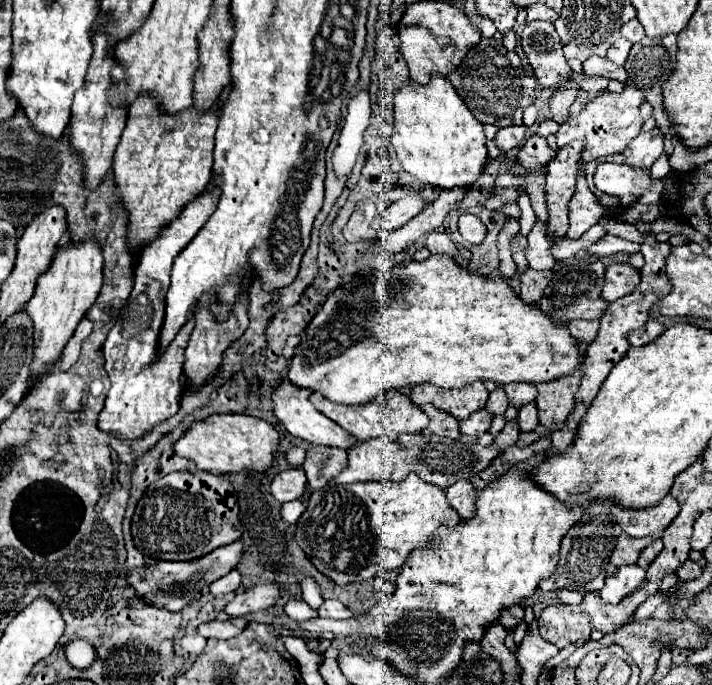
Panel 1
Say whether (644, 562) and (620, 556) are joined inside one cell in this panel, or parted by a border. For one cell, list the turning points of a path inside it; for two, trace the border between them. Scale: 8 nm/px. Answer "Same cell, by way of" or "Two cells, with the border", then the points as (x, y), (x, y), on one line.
Two cells, with the border (637, 564), (640, 554), (642, 553), (642, 550), (644, 550), (646, 546), (649, 546), (652, 542), (654, 542), (654, 540), (661, 539)

